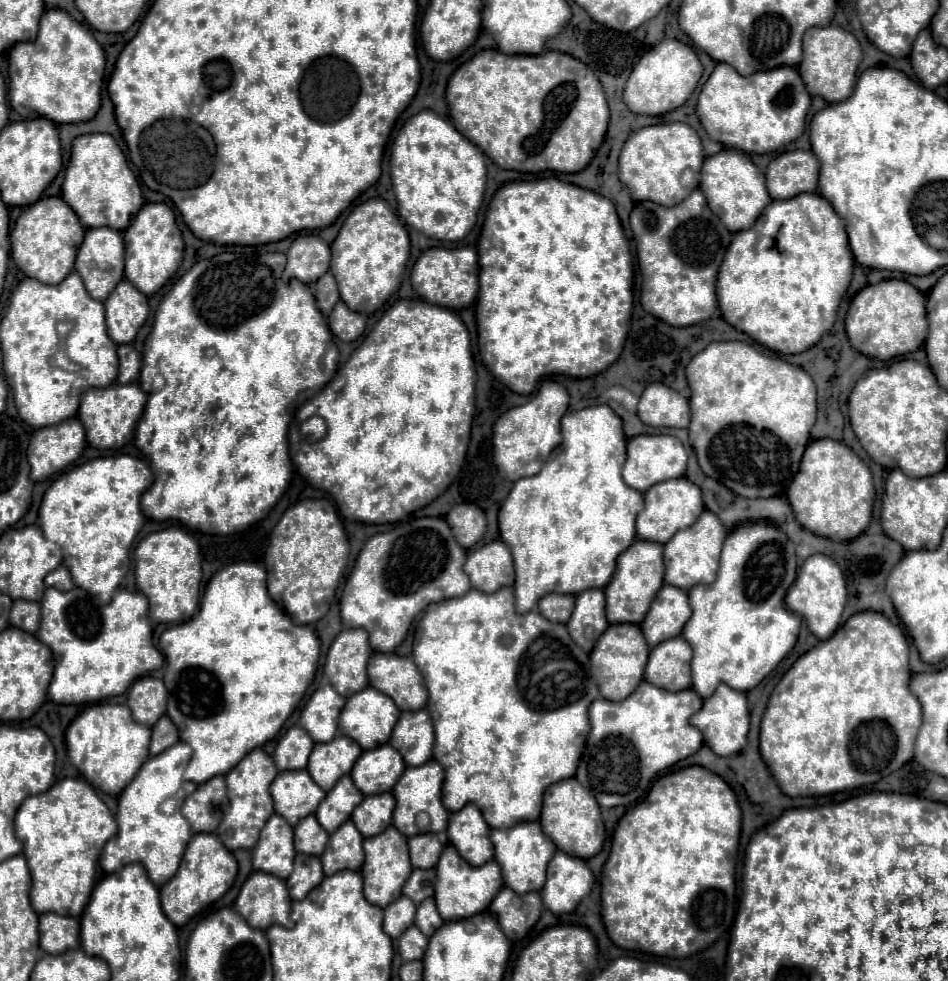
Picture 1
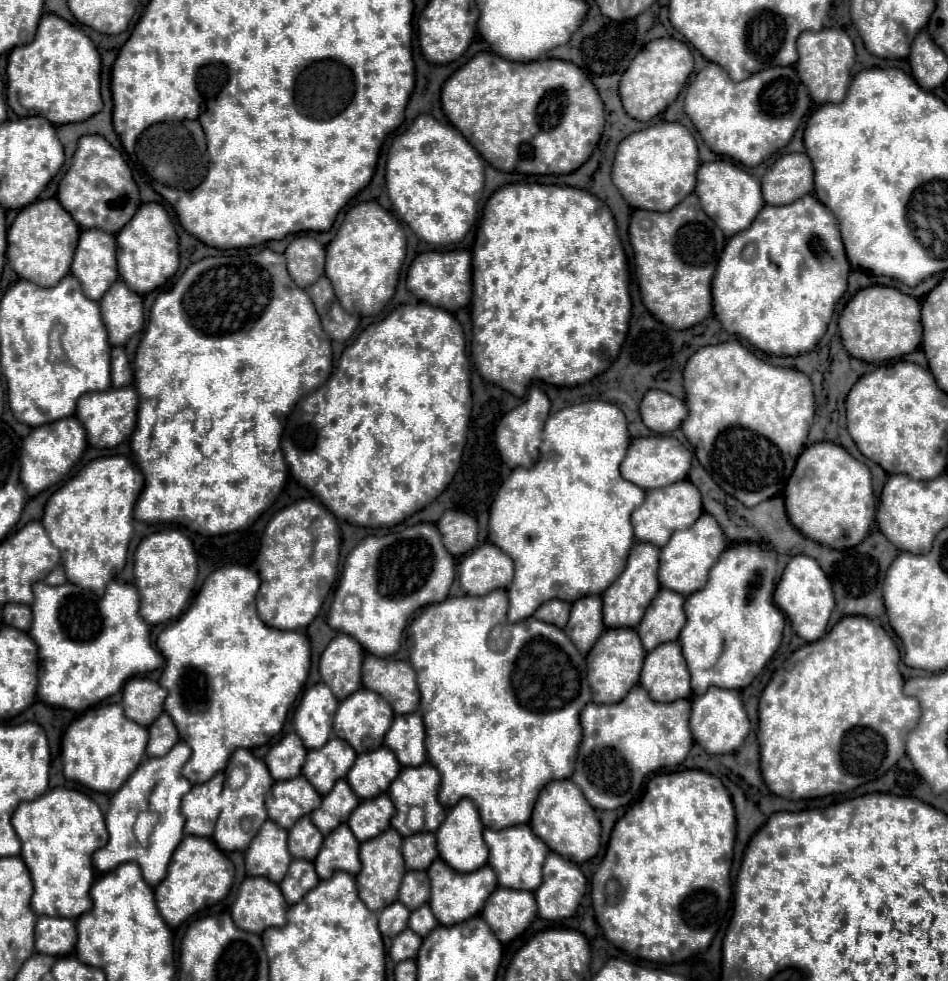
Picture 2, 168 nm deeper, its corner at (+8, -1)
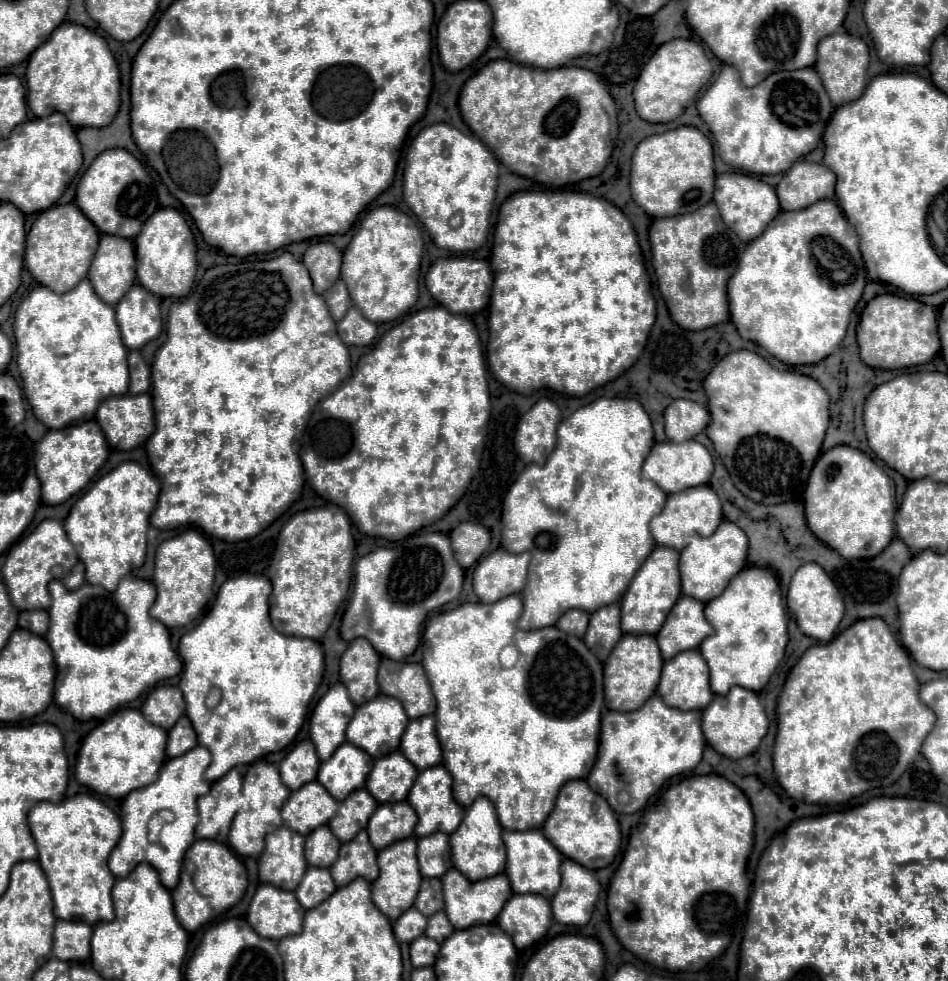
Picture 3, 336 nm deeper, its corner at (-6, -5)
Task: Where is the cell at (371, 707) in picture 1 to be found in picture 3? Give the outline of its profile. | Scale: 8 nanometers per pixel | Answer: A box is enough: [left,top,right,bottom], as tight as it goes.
[346,694,408,758]

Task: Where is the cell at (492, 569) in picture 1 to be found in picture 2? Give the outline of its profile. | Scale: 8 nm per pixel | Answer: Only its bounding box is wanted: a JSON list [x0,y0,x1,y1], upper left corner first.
[458,544,512,596]

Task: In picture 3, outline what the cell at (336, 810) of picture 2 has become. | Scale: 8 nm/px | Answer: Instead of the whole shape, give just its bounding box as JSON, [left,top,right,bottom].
[328,788,378,842]

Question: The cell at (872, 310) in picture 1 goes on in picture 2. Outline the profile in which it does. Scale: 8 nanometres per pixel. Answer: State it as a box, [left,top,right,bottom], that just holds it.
[838,286,922,362]

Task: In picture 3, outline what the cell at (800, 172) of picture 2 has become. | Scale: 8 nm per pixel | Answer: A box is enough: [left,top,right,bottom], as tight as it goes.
[776,162,836,210]

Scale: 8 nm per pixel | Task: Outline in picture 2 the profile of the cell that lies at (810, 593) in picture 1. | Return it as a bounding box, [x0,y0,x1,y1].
[774,554,834,642]

